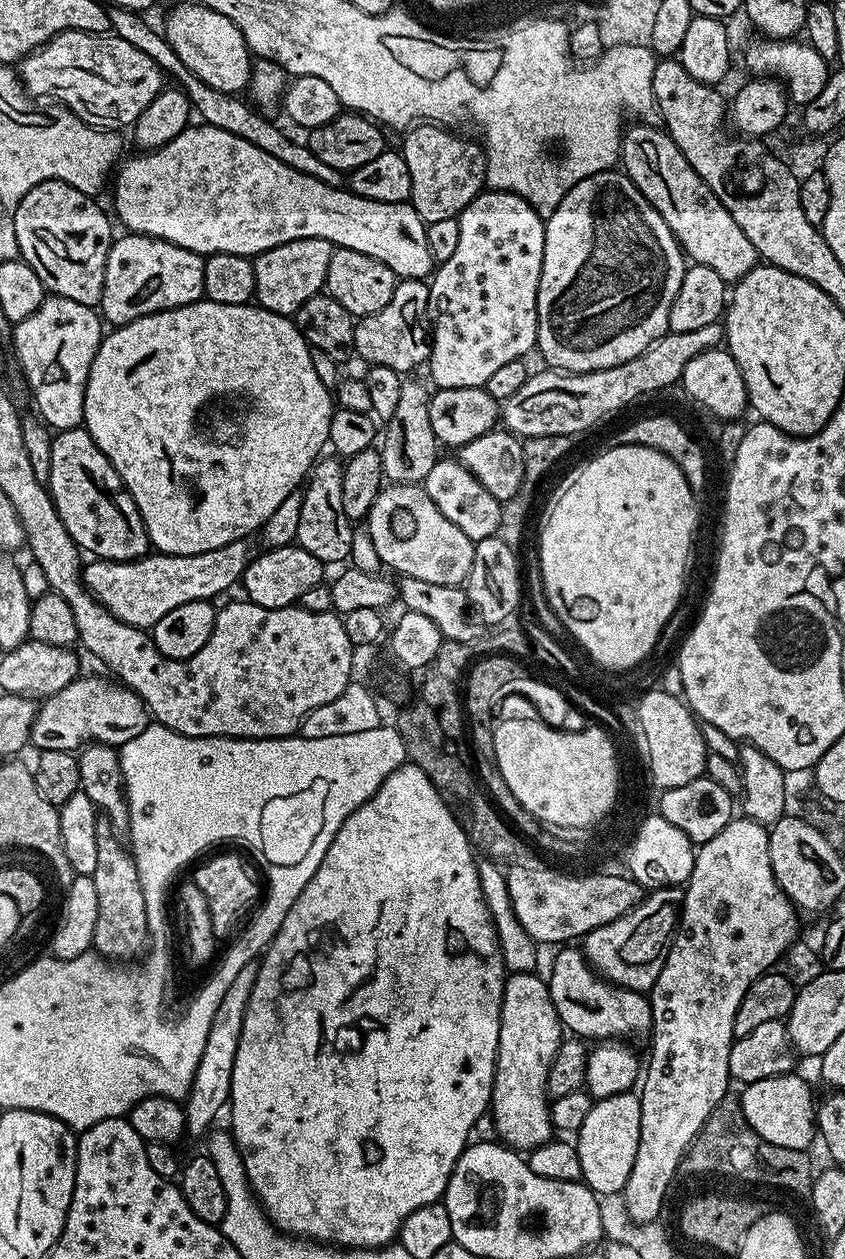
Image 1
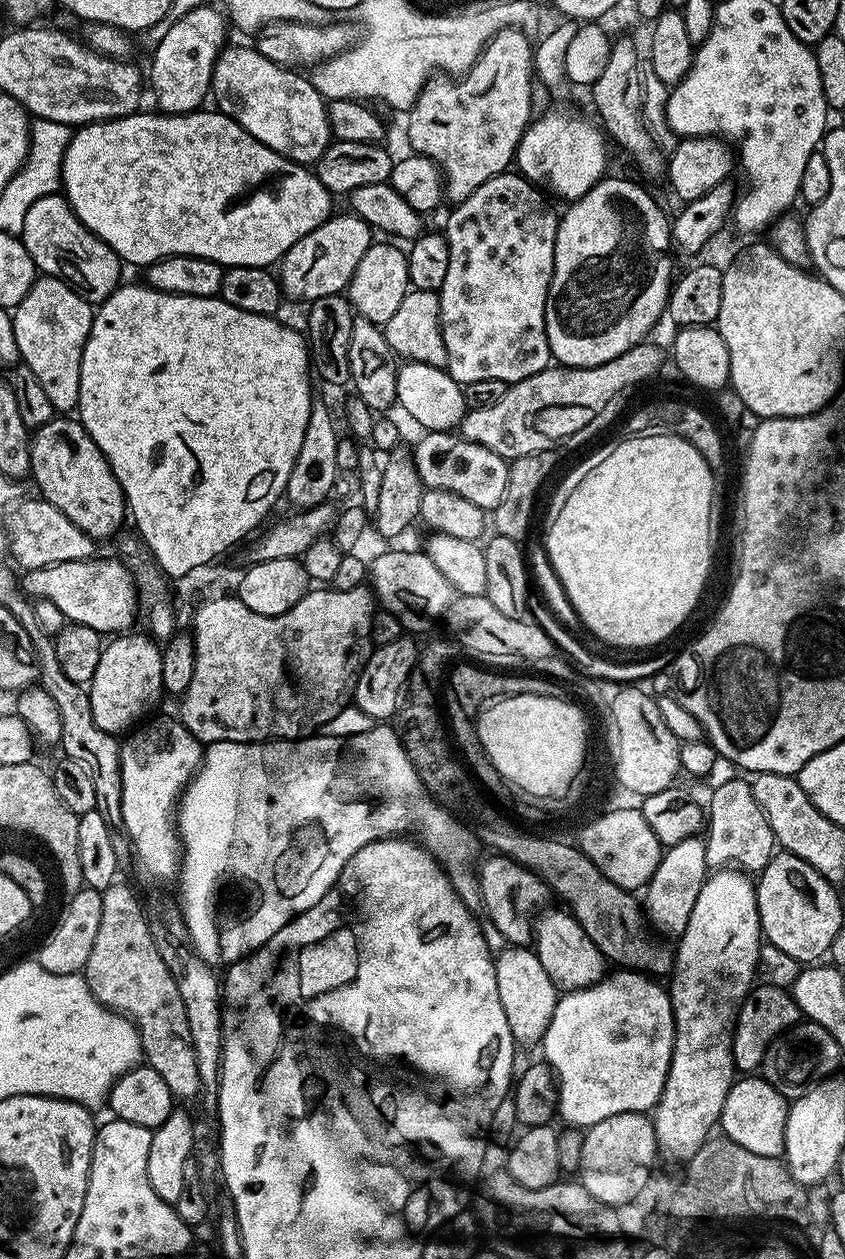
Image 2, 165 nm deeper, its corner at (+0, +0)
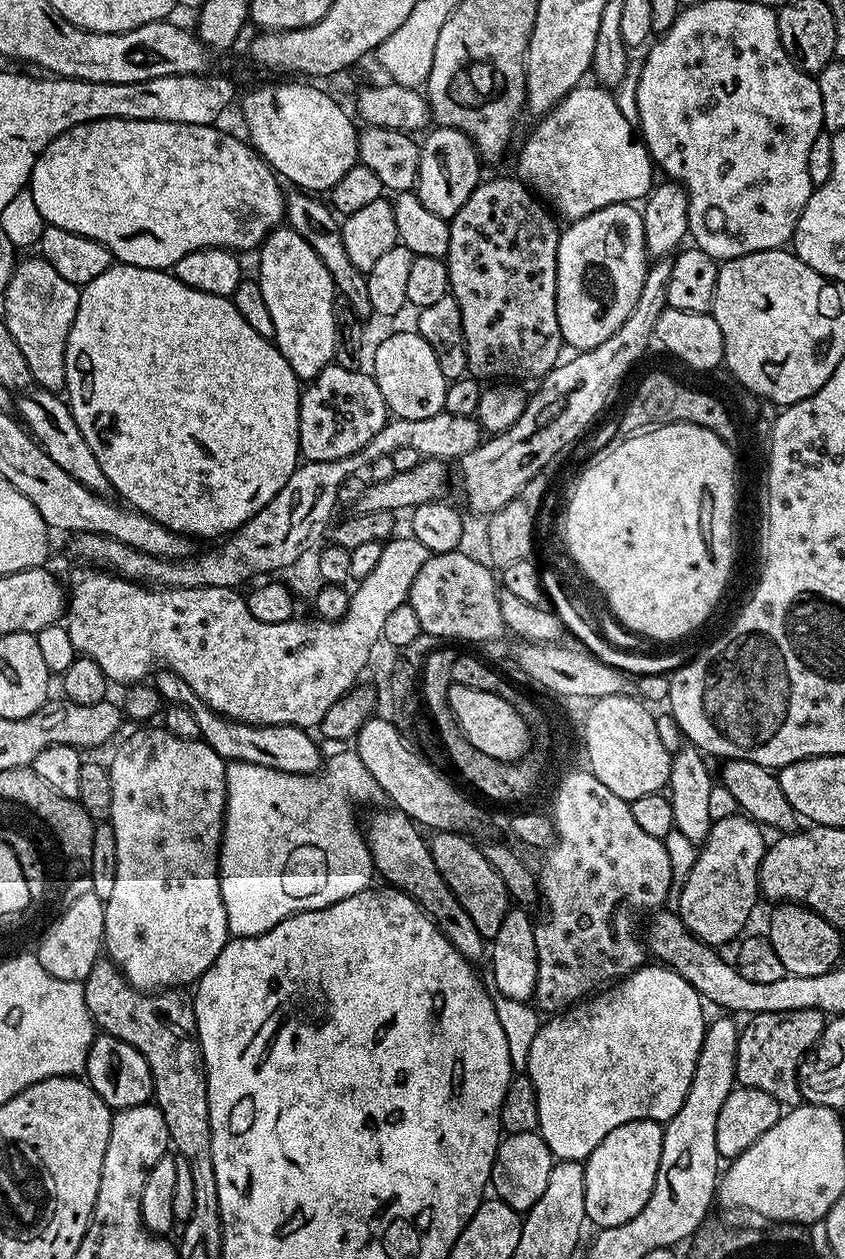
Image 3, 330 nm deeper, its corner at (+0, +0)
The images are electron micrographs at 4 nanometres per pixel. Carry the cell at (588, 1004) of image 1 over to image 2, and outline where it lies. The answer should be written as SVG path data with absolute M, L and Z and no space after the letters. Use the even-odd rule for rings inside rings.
M545 907L534 920L534 951L538 962L542 962L542 970L550 974L560 990L594 986L606 975L604 955L598 950L598 946L594 946L594 942L590 942L590 934L582 930L571 912L563 907L552 907Z

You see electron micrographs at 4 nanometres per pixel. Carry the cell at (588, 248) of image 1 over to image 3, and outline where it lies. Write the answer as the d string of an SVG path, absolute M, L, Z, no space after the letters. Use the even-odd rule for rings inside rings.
M631 203L611 204L580 220L571 221L560 234L556 251L556 313L560 336L572 350L597 348L630 318L630 310L638 303L638 294L646 282L650 257L646 234L642 230L641 209Z

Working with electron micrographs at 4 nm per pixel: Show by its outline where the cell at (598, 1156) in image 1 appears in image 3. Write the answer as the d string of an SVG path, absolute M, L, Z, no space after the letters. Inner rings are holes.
M635 1120L626 1122L626 1126L618 1126L618 1130L610 1130L598 1146L583 1161L586 1174L586 1220L589 1225L596 1224L597 1229L610 1226L622 1226L622 1222L630 1222L642 1206L650 1198L658 1178L658 1162L662 1158L662 1142L664 1141L663 1127L655 1120Z

